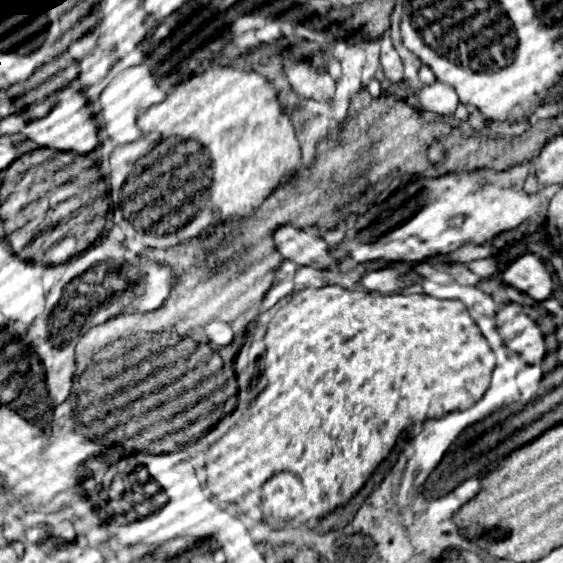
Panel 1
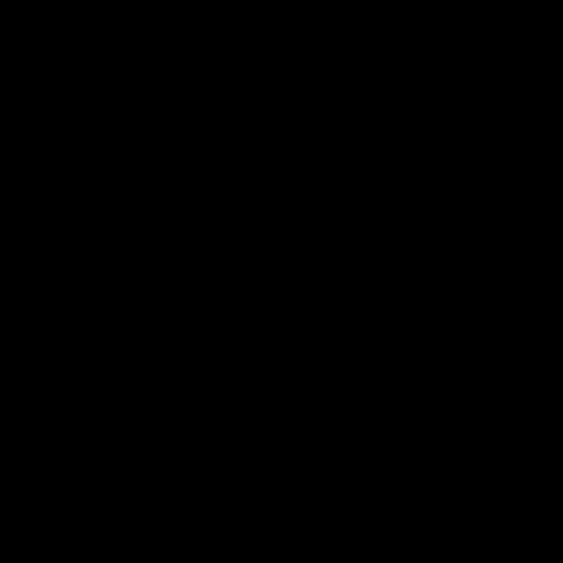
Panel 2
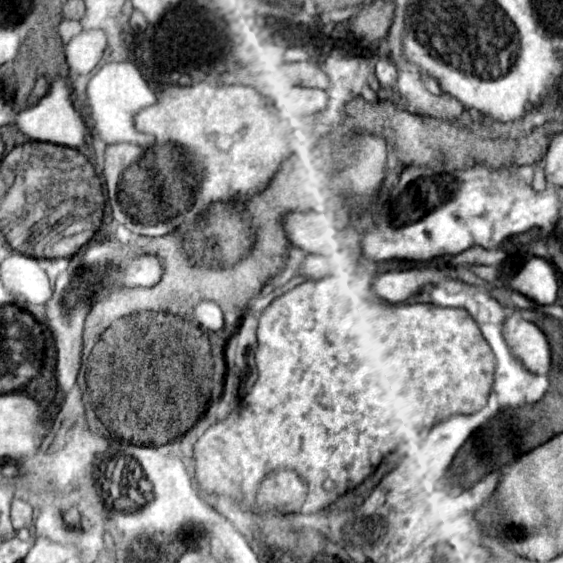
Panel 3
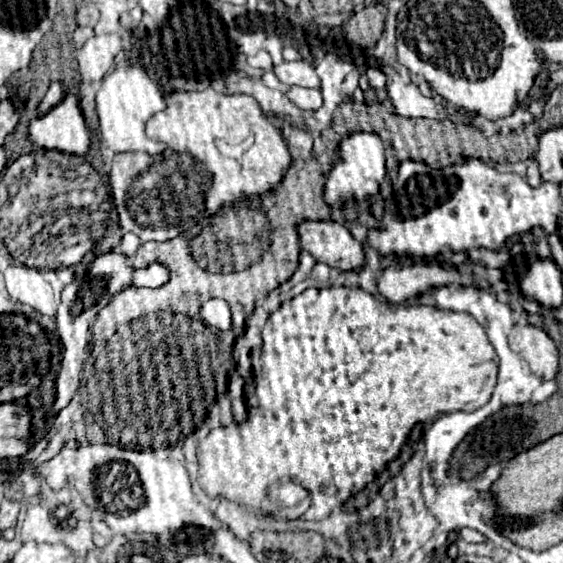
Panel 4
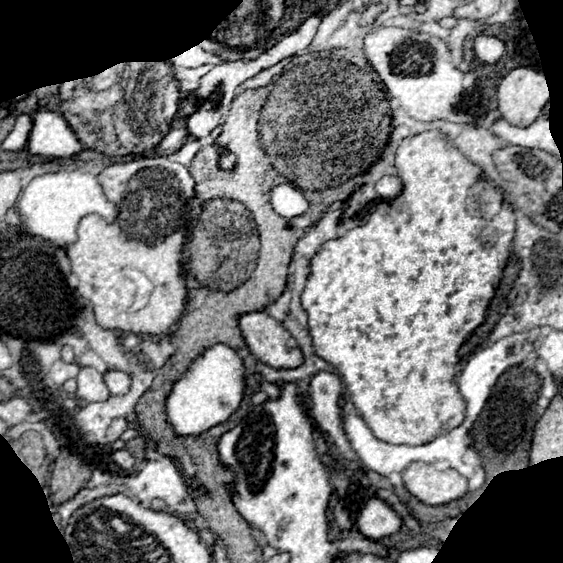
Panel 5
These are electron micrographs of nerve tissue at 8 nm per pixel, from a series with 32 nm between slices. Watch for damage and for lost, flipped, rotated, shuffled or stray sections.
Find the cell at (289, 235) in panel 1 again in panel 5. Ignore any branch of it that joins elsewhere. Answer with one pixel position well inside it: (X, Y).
(269, 340)

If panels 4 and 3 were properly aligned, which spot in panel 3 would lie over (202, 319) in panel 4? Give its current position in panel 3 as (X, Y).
(193, 321)

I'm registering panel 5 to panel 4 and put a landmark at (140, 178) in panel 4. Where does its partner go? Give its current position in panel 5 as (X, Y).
(128, 189)

